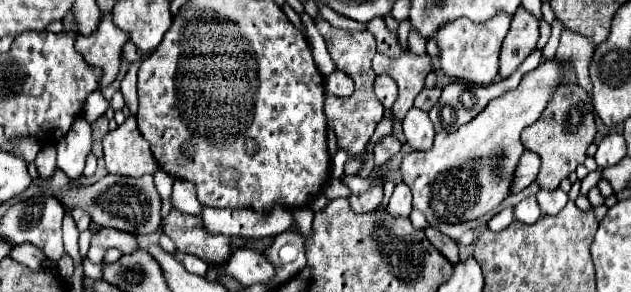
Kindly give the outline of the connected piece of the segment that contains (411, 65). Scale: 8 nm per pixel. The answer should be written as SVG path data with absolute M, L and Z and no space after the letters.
M401 49L399 57L377 53L373 57L372 68L376 75L391 75L399 85L399 97L391 111L393 111L393 119L401 123L407 111L413 107L413 99L423 89L425 75L431 71L429 55L415 55L409 49Z

